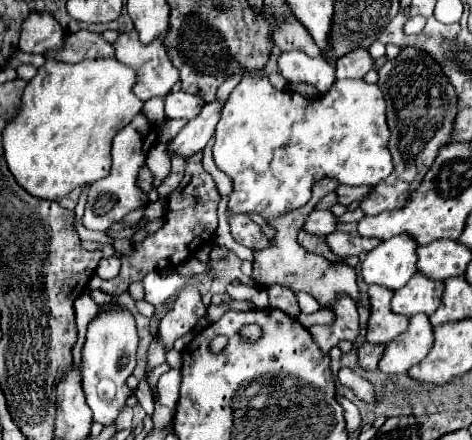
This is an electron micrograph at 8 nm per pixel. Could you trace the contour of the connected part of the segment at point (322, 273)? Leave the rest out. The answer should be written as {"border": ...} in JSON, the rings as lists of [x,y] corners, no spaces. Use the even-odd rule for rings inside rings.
{"border":[[[323,178],[323,180],[319,180],[311,188],[311,198],[309,198],[309,202],[305,206],[267,220],[267,224],[275,230],[277,246],[273,246],[269,250],[263,250],[261,254],[255,254],[255,264],[253,264],[251,278],[259,286],[267,288],[267,286],[273,286],[273,284],[283,284],[283,286],[287,286],[287,288],[291,288],[295,292],[297,290],[305,290],[305,292],[309,292],[325,308],[329,308],[333,304],[333,298],[339,292],[345,292],[351,298],[359,296],[359,292],[357,292],[357,276],[355,276],[355,270],[351,266],[347,266],[347,264],[335,264],[335,262],[329,262],[325,258],[317,258],[313,254],[305,254],[305,250],[301,250],[301,246],[297,244],[299,226],[303,226],[305,216],[309,216],[309,212],[323,198],[323,194],[333,192],[335,186],[337,186],[337,182],[333,178]]]}

